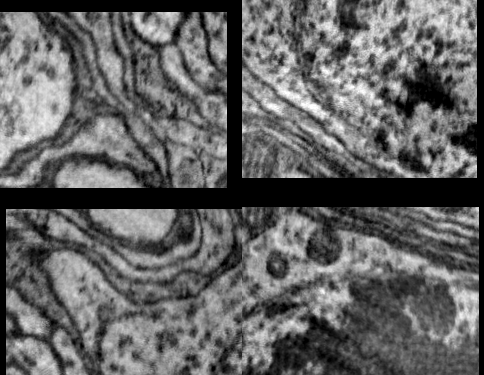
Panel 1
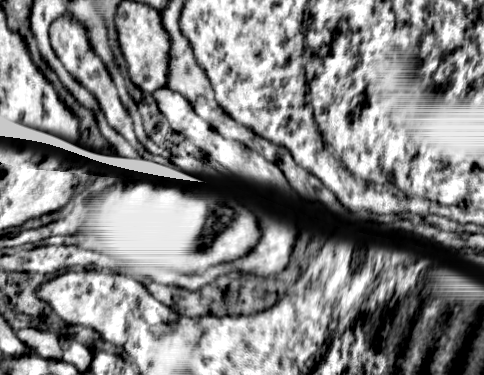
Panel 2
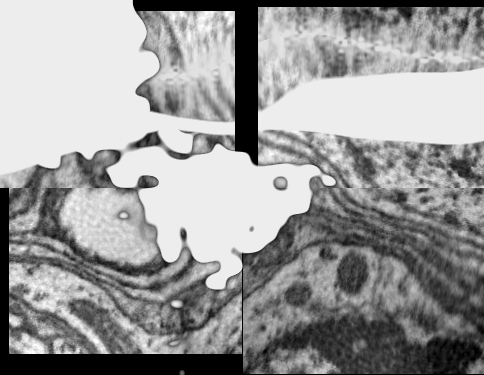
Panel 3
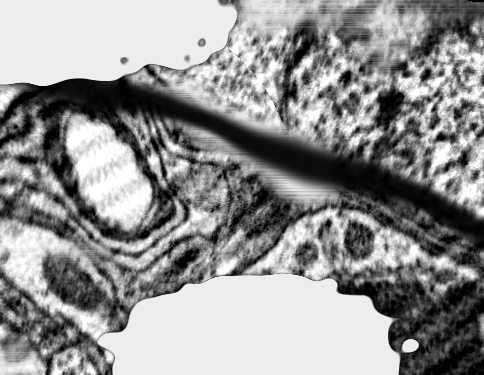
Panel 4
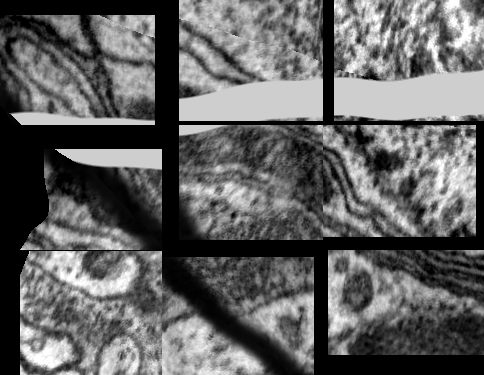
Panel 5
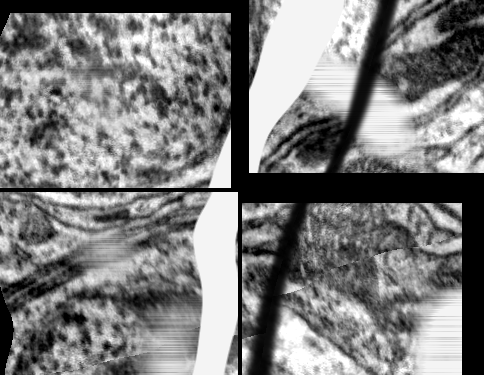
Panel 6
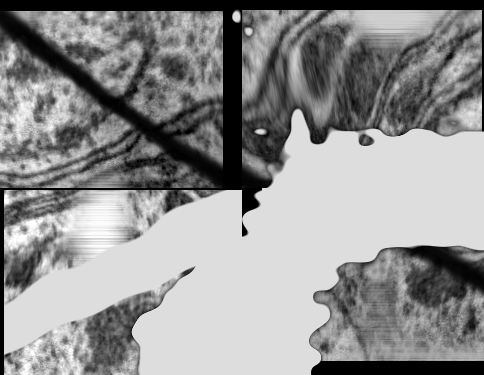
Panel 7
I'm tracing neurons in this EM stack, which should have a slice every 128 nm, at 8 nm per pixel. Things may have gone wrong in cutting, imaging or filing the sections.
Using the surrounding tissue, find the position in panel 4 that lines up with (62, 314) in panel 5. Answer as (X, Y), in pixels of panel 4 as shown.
(11, 316)

